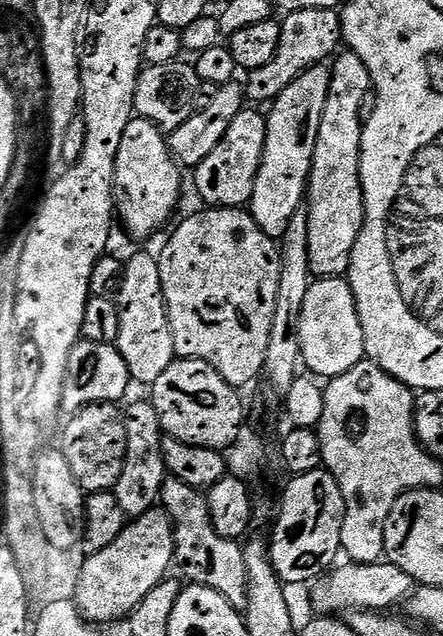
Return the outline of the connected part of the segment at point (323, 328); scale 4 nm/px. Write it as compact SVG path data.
M321 277L313 280L310 291L306 291L306 303L302 307L300 338L303 368L317 378L341 377L359 361L365 360L364 332L358 319L358 307L352 287L344 277Z

